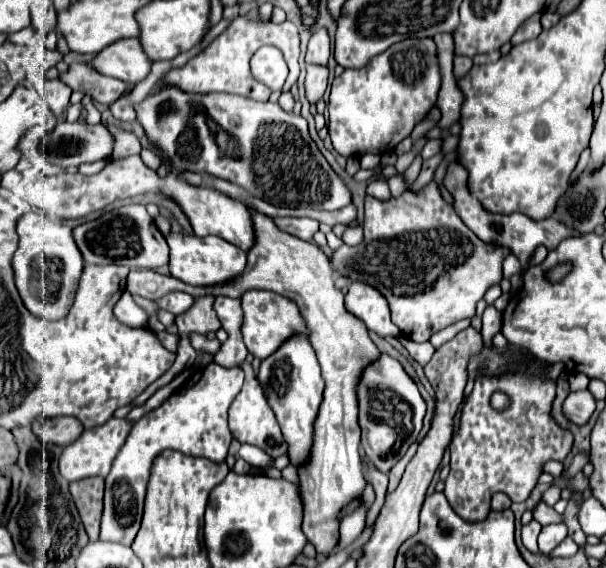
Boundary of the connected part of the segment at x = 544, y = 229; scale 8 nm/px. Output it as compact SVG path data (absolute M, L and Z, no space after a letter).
M449 162L445 178L443 178L443 186L449 190L449 194L453 196L453 208L459 214L461 220L465 220L465 224L483 240L483 242L493 242L499 246L507 246L511 250L511 254L515 254L521 260L521 266L527 268L527 260L533 254L533 250L537 246L545 246L547 250L553 250L561 240L575 236L575 232L571 232L567 226L563 226L561 222L557 222L555 218L547 218L541 222L531 220L529 216L523 216L521 212L513 212L513 214L497 214L497 212L487 212L483 210L483 206L479 204L479 200L475 200L473 192L467 188L467 170L457 162Z

